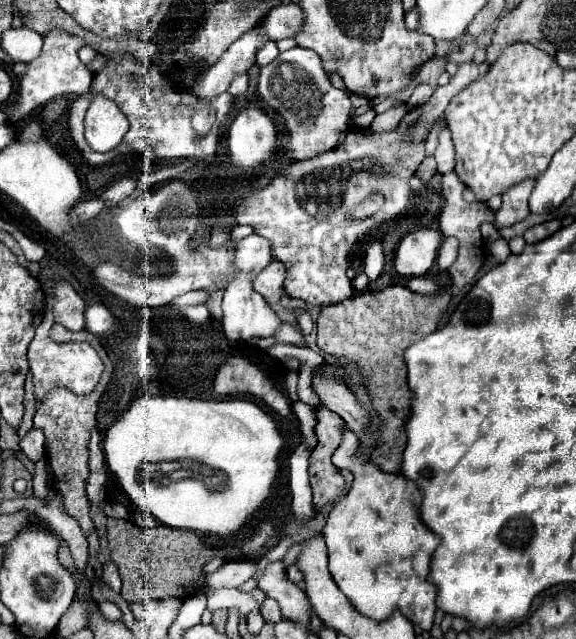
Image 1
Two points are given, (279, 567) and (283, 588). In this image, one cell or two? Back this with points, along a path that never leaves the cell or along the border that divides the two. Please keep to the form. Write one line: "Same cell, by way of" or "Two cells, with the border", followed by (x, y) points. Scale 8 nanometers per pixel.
Same cell, by way of (276, 579)

